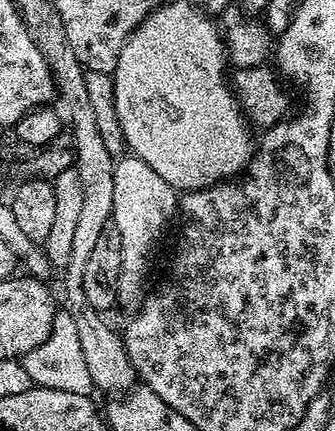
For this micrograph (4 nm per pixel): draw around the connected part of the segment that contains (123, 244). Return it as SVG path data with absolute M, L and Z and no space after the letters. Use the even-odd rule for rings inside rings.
M125 154L125 157L116 161L114 170L114 206L111 219L112 227L117 227L117 232L121 235L119 247L121 250L121 272L117 276L117 304L133 304L142 299L141 287L145 284L145 271L149 268L149 243L161 232L161 227L172 218L173 212L178 211L178 193L155 170L146 167L144 162L132 154Z

